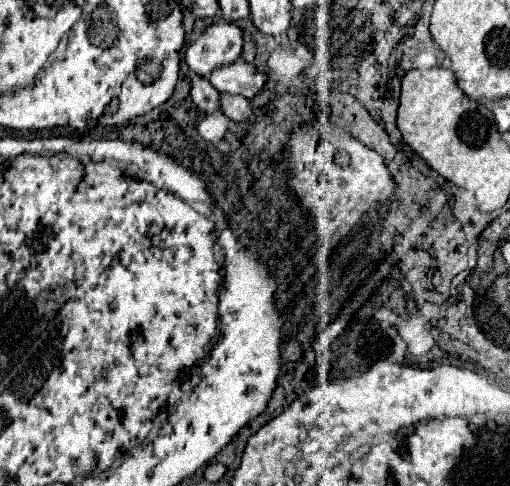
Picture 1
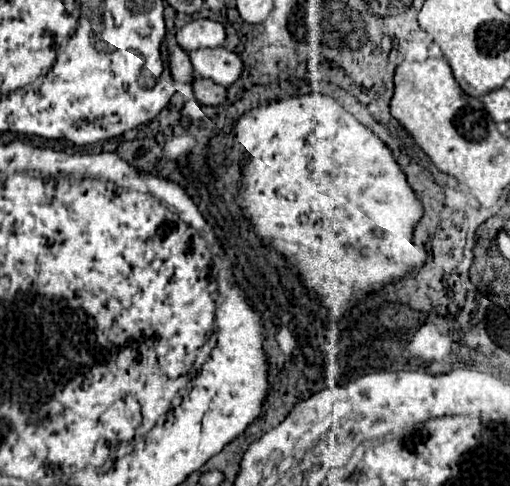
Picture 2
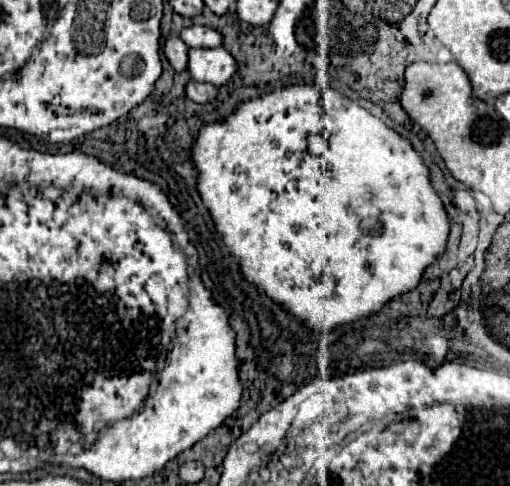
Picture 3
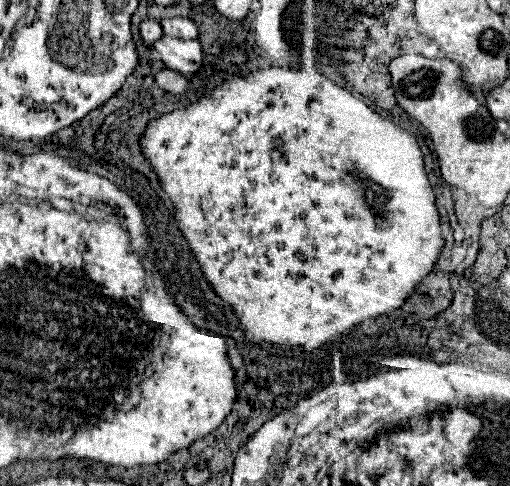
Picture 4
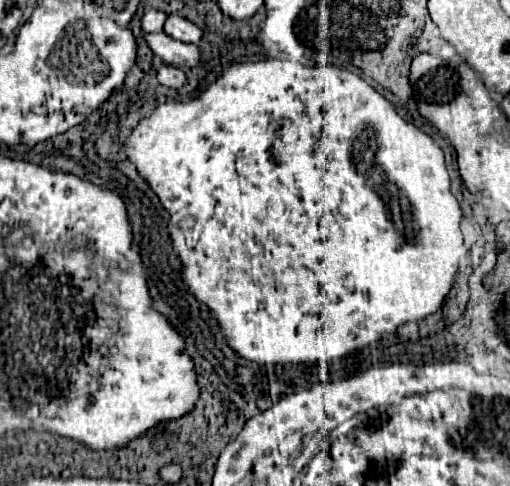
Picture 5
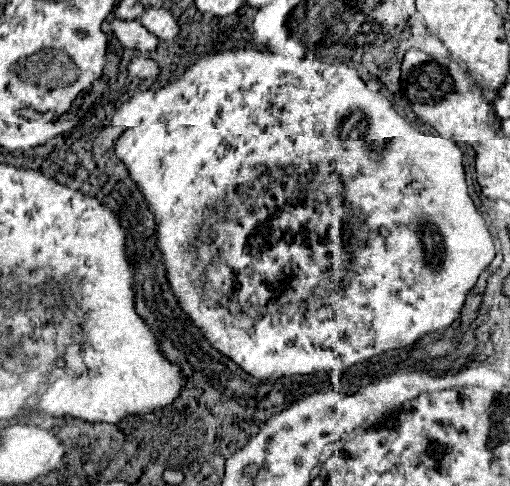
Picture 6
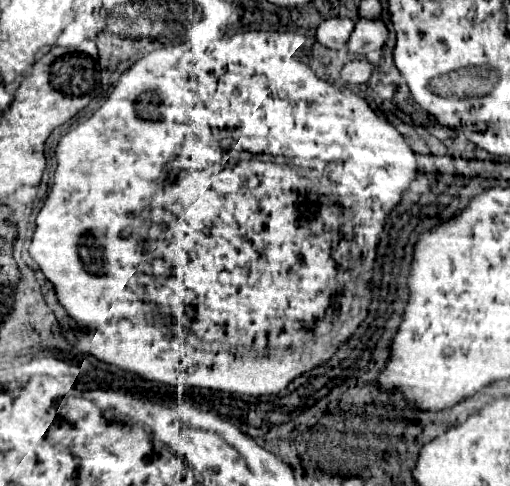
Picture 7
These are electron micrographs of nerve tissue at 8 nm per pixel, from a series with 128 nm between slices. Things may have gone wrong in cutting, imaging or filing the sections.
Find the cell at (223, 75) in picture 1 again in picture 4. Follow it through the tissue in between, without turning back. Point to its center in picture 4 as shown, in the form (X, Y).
(187, 58)

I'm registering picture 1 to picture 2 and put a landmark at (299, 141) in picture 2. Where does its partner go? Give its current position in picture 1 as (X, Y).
(308, 148)

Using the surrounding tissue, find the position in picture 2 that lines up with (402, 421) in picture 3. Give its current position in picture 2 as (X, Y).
(411, 428)

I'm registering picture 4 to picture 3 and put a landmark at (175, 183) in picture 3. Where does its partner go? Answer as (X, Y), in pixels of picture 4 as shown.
(161, 180)

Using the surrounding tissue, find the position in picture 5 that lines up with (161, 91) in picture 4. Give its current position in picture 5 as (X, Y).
(175, 94)

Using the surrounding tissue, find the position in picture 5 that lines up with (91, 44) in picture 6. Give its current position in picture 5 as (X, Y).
(104, 46)

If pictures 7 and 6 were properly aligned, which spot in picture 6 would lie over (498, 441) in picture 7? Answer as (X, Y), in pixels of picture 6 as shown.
(17, 433)

